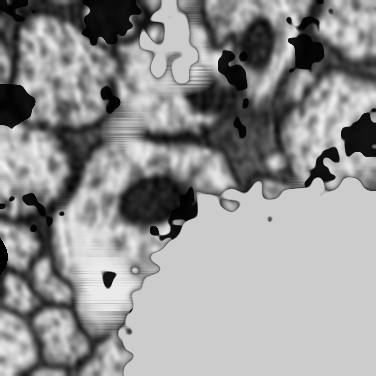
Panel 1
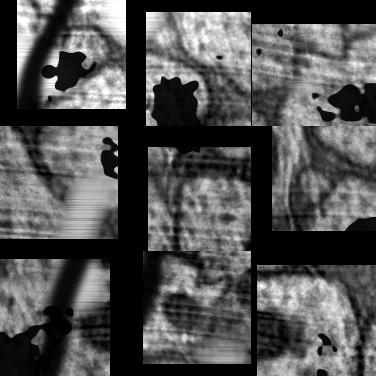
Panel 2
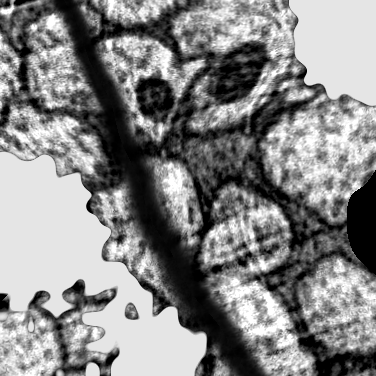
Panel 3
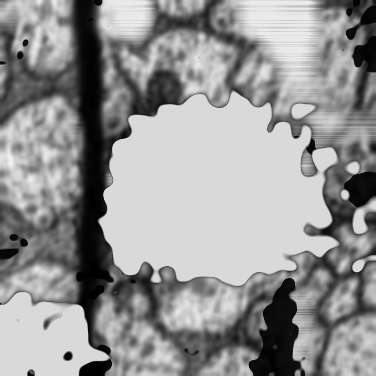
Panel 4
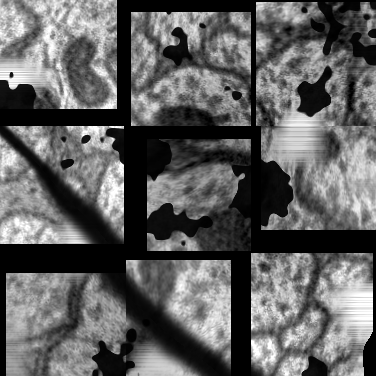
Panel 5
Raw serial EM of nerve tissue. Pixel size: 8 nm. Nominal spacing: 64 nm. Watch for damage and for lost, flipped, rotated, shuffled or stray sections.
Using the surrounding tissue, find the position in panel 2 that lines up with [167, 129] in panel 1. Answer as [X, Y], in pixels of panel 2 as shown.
[147, 351]

